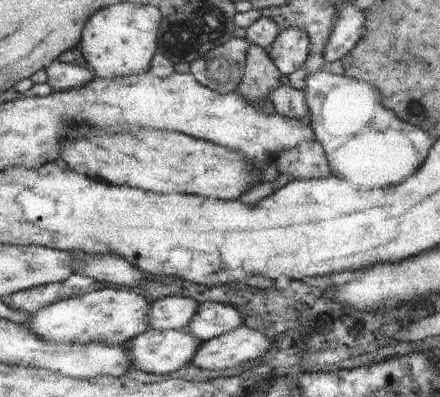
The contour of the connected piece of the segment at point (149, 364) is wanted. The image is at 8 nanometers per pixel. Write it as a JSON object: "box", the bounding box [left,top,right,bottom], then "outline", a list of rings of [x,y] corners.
{"box":[124,329,199,374],"outline":[[[151,329],[124,346],[130,349],[132,366],[152,374],[170,374],[191,362],[199,344],[185,329]]]}

